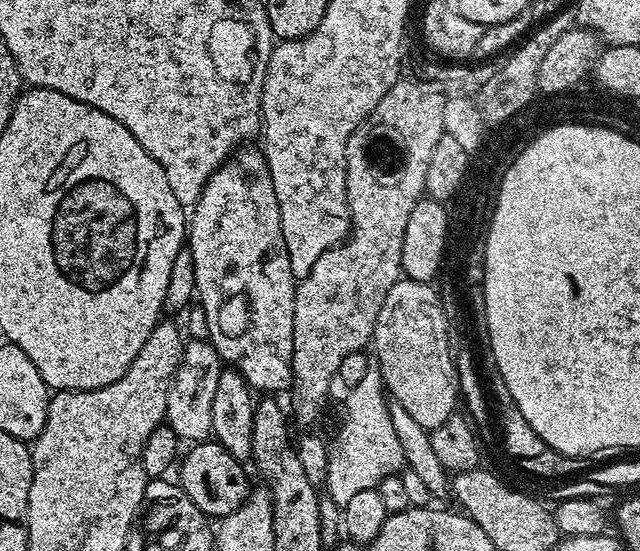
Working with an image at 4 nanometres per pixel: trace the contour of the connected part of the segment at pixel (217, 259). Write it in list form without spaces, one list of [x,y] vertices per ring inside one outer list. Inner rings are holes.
[[[252,147],[237,148],[210,175],[187,222],[186,247],[194,255],[198,305],[204,310],[210,327],[208,340],[216,348],[221,362],[237,369],[253,390],[265,389],[265,394],[276,395],[279,389],[287,390],[292,384],[294,299],[298,278],[290,267],[268,164],[259,148],[248,148]]]

